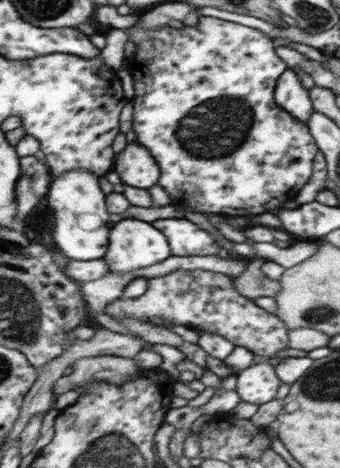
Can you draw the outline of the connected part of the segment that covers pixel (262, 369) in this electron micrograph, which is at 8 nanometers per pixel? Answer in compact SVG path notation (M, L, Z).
M268 363L250 365L235 376L235 390L240 401L254 403L257 406L274 399L278 385L280 385L274 369Z

